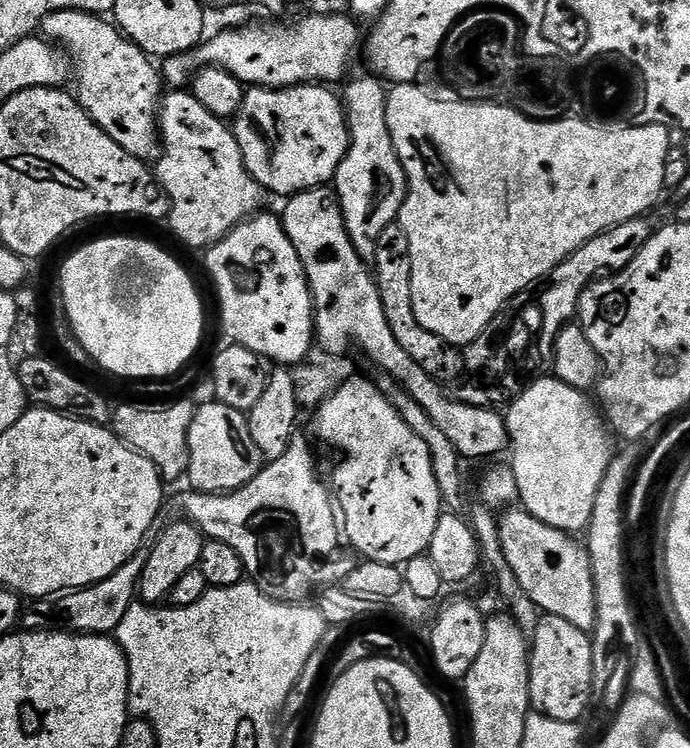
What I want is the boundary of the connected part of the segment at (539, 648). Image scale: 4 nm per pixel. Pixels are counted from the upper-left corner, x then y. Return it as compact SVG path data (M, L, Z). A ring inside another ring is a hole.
M541 615L538 628L530 639L528 698L531 707L551 720L577 723L592 700L593 674L591 635L578 630L578 626L570 626L566 618Z

